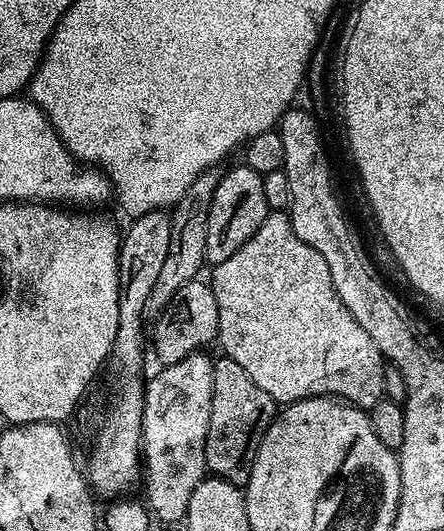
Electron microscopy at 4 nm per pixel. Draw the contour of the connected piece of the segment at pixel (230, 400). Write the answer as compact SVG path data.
M226 357L216 358L213 362L213 397L209 413L209 433L205 437L205 461L208 472L214 478L229 481L234 487L246 488L253 469L253 461L257 457L257 449L276 414L275 399L269 397L269 393L265 393L265 389L261 389L257 381L253 381L253 377L249 377L249 373L245 373L245 369L237 365L237 361Z

